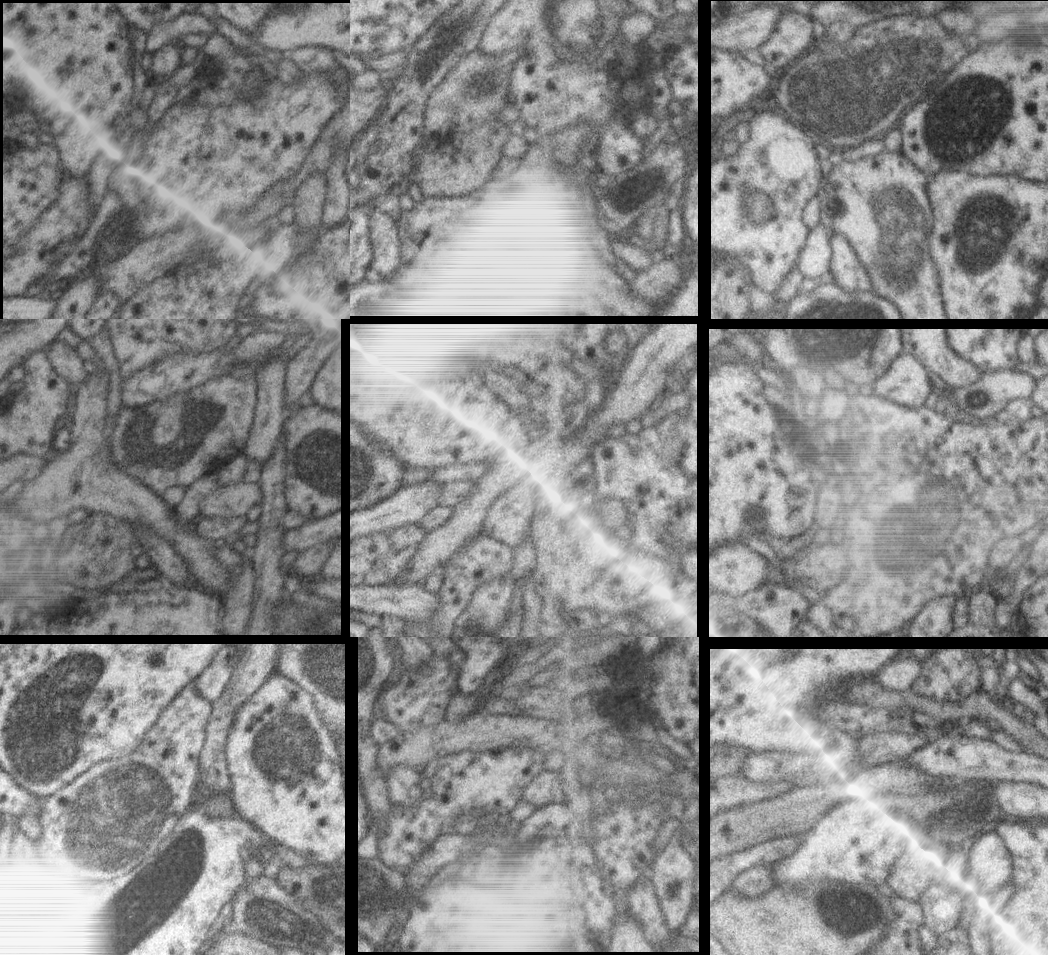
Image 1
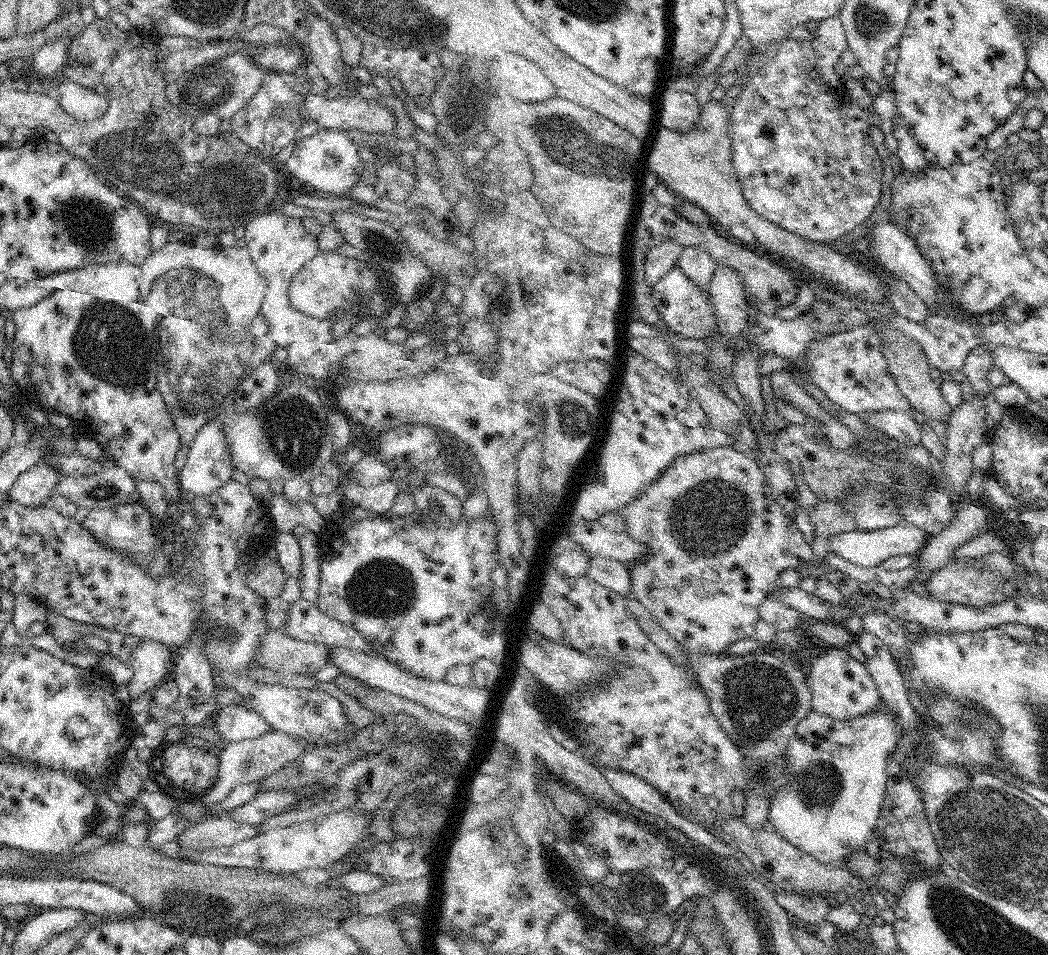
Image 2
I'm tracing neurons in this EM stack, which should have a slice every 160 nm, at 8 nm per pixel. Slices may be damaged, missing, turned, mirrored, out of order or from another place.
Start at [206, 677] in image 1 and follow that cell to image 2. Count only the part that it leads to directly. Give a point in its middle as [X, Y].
[843, 688]

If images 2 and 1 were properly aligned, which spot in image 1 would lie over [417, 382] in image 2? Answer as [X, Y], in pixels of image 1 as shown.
[675, 295]

